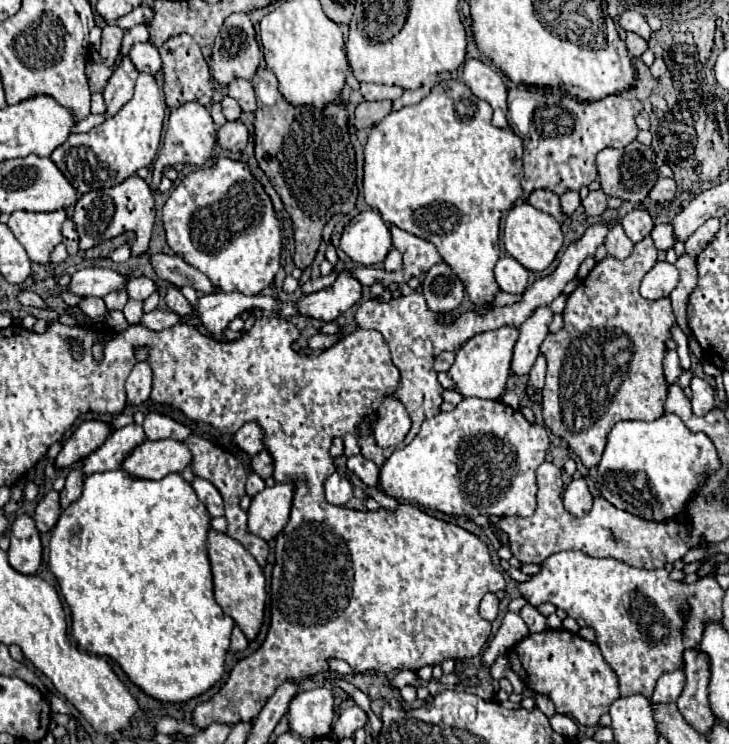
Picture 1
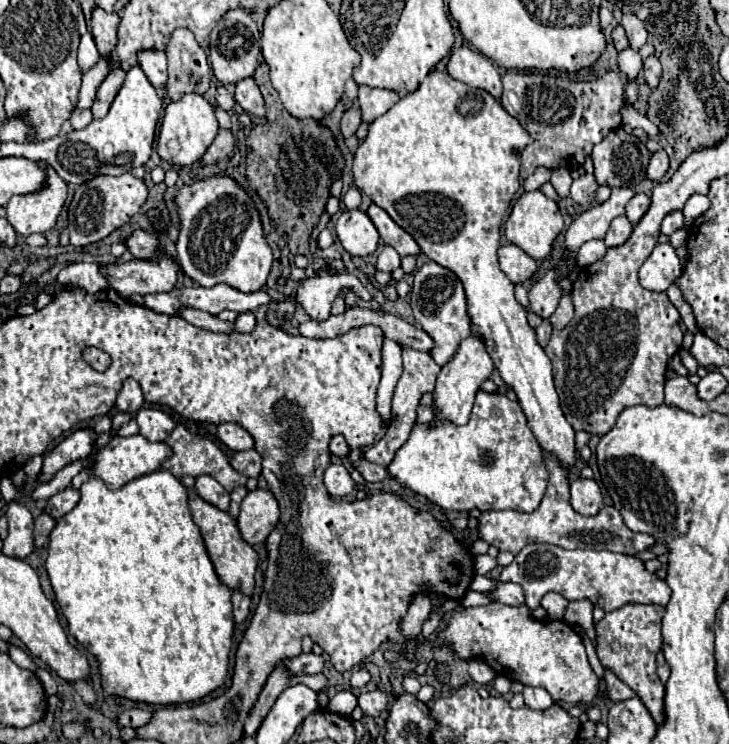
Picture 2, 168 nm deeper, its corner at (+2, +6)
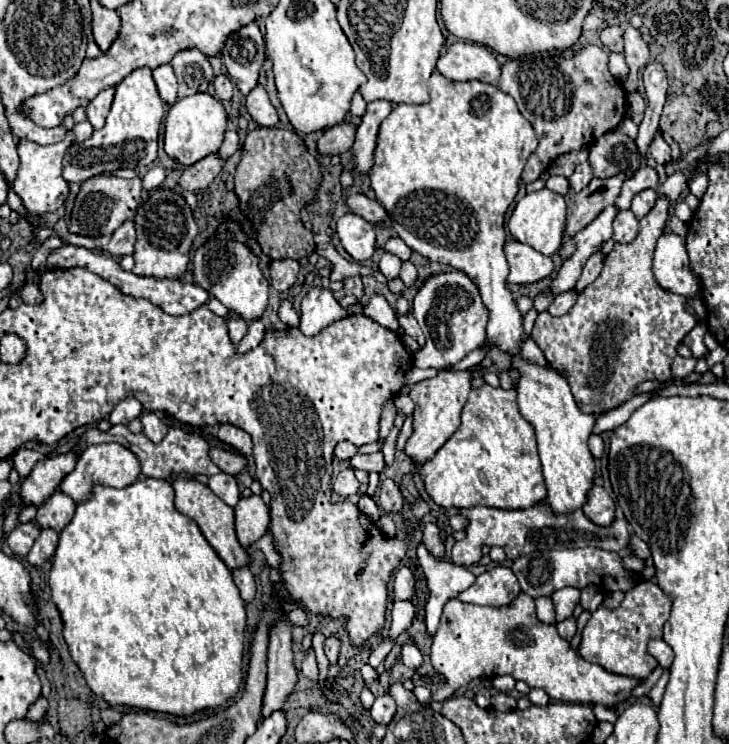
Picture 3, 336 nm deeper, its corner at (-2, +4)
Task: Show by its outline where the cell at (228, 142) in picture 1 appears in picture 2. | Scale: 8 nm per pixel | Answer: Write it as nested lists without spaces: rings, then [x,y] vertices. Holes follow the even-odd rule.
[[[220,128],[220,130],[218,130],[218,136],[214,138],[214,142],[210,144],[210,148],[208,148],[206,154],[202,156],[204,164],[212,164],[212,162],[218,162],[218,160],[224,160],[224,158],[232,152],[234,142],[236,142],[236,138],[234,138],[232,130]]]

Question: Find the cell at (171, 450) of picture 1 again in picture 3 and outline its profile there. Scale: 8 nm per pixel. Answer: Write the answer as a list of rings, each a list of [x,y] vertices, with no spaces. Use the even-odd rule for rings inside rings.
[[[96,444],[92,448],[86,448],[78,456],[76,468],[64,476],[58,490],[64,492],[66,496],[70,496],[76,504],[82,504],[82,502],[90,500],[94,484],[112,486],[112,488],[126,488],[126,486],[134,484],[138,476],[140,476],[140,462],[136,460],[136,456],[132,456],[132,452],[128,452],[128,448],[124,448],[122,444]]]

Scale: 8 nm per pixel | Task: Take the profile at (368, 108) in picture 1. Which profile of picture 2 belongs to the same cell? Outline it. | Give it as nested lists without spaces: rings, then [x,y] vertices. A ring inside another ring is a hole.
[[[356,106],[348,108],[348,110],[344,112],[344,116],[342,116],[342,122],[340,122],[342,136],[344,136],[344,138],[350,138],[352,134],[356,134],[360,122],[362,122],[362,112],[360,112],[360,108],[356,108]]]

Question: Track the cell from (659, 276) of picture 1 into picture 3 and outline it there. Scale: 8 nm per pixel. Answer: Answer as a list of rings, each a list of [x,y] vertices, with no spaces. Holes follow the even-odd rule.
[[[662,234],[654,252],[652,266],[656,282],[674,294],[686,298],[702,298],[702,282],[698,274],[692,272],[684,238],[678,234]]]

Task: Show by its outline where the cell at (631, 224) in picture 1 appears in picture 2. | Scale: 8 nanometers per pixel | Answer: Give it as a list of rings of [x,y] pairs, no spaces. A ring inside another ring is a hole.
[[[636,194],[628,204],[626,204],[626,218],[632,222],[632,226],[636,226],[642,216],[648,212],[650,208],[650,198],[646,194]]]

